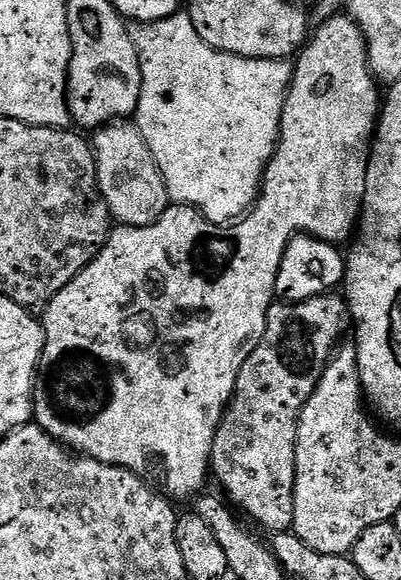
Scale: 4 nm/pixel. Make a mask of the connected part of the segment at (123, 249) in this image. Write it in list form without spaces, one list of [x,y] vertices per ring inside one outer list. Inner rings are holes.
[[[341,16],[342,17],[328,18],[327,21],[319,27],[318,34],[316,34],[315,37],[313,34],[312,40],[301,50],[300,56],[297,58],[294,66],[294,80],[290,82],[290,92],[286,94],[286,106],[282,112],[282,131],[277,150],[274,158],[271,159],[269,165],[266,166],[266,176],[258,200],[254,202],[252,208],[241,218],[241,220],[237,223],[219,223],[217,221],[210,221],[204,214],[198,212],[193,205],[171,204],[170,208],[164,211],[164,215],[156,223],[145,225],[144,227],[127,225],[125,227],[115,228],[110,236],[106,238],[105,245],[102,246],[102,250],[97,253],[94,260],[90,262],[88,268],[82,269],[75,275],[75,277],[73,277],[73,279],[70,280],[47,305],[45,305],[44,312],[41,314],[40,320],[42,322],[42,330],[46,332],[46,346],[42,352],[42,363],[40,372],[36,378],[36,388],[32,394],[32,400],[34,402],[34,411],[32,414],[33,420],[42,429],[47,429],[47,431],[53,435],[55,441],[62,442],[63,445],[69,447],[71,450],[81,451],[83,454],[95,457],[98,461],[103,461],[109,465],[119,465],[128,471],[132,471],[138,477],[141,477],[143,481],[161,490],[167,498],[175,499],[174,497],[191,497],[191,499],[194,499],[205,490],[202,488],[206,485],[206,476],[209,478],[212,473],[214,440],[216,439],[218,424],[222,422],[222,416],[226,413],[226,406],[229,405],[230,398],[234,395],[236,379],[240,375],[242,364],[246,362],[246,355],[248,352],[246,340],[249,339],[250,333],[254,333],[253,335],[260,335],[266,330],[266,312],[270,310],[270,306],[275,300],[274,288],[276,287],[276,275],[278,274],[278,268],[284,259],[284,251],[288,247],[290,240],[293,239],[293,237],[298,236],[299,233],[308,233],[311,237],[321,237],[323,239],[334,239],[334,236],[336,236],[337,233],[342,232],[353,234],[360,220],[362,200],[366,194],[366,176],[368,175],[370,151],[372,142],[376,136],[376,126],[380,116],[380,93],[378,97],[378,88],[380,88],[380,85],[374,74],[370,72],[370,58],[366,55],[366,37],[362,34],[362,29],[350,16]]]

